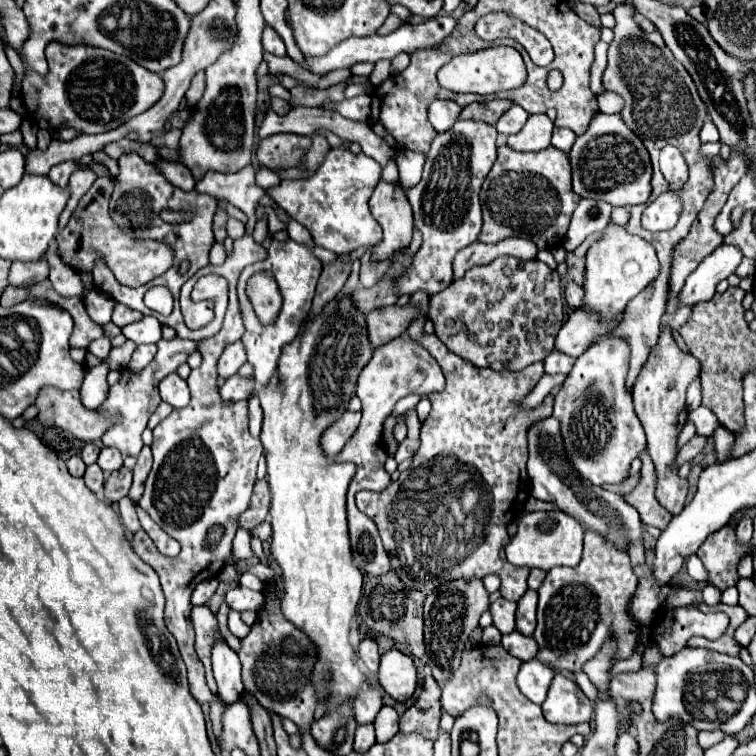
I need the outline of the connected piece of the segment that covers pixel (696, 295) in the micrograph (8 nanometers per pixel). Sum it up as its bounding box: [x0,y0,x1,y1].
[678,244,742,308]

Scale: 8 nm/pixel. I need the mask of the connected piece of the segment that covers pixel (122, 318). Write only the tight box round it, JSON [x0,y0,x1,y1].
[112,304,142,328]

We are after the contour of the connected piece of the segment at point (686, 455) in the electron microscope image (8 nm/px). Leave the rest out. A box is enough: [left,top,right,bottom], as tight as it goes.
[678,434,708,466]

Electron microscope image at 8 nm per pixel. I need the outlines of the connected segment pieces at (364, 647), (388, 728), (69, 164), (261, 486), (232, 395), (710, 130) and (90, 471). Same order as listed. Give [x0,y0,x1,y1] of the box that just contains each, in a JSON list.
[[358,638,380,674],[374,706,398,742],[50,160,82,186],[238,480,270,530],[220,374,254,400],[700,120,720,144],[84,464,104,492]]

